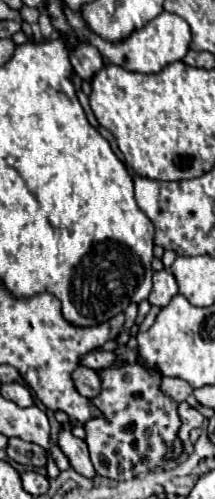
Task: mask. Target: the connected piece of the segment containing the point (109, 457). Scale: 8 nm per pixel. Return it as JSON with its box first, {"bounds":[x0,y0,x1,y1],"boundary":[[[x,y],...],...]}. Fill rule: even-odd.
{"bounds":[86,363,180,481],"boundary":[[[122,363],[98,373],[104,381],[104,393],[92,403],[104,409],[104,417],[86,423],[90,459],[98,475],[126,481],[142,471],[150,471],[164,457],[164,449],[176,441],[180,429],[176,401],[160,391],[160,373],[148,371],[142,363]]]}

